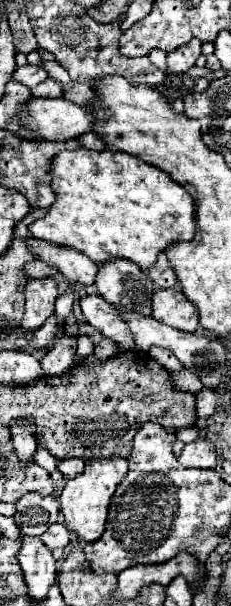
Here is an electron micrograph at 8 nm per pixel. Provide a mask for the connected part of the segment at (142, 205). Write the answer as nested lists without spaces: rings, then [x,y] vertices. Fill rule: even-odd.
[[[80,147],[76,151],[60,151],[50,161],[48,175],[56,201],[50,205],[48,213],[42,219],[28,225],[30,235],[36,239],[74,247],[96,263],[108,261],[112,257],[130,259],[142,271],[146,271],[156,263],[158,253],[162,253],[168,247],[168,243],[190,241],[194,237],[196,223],[194,201],[190,193],[182,185],[172,181],[172,177],[166,171],[140,161],[136,155],[114,149],[92,151],[86,147]]]

